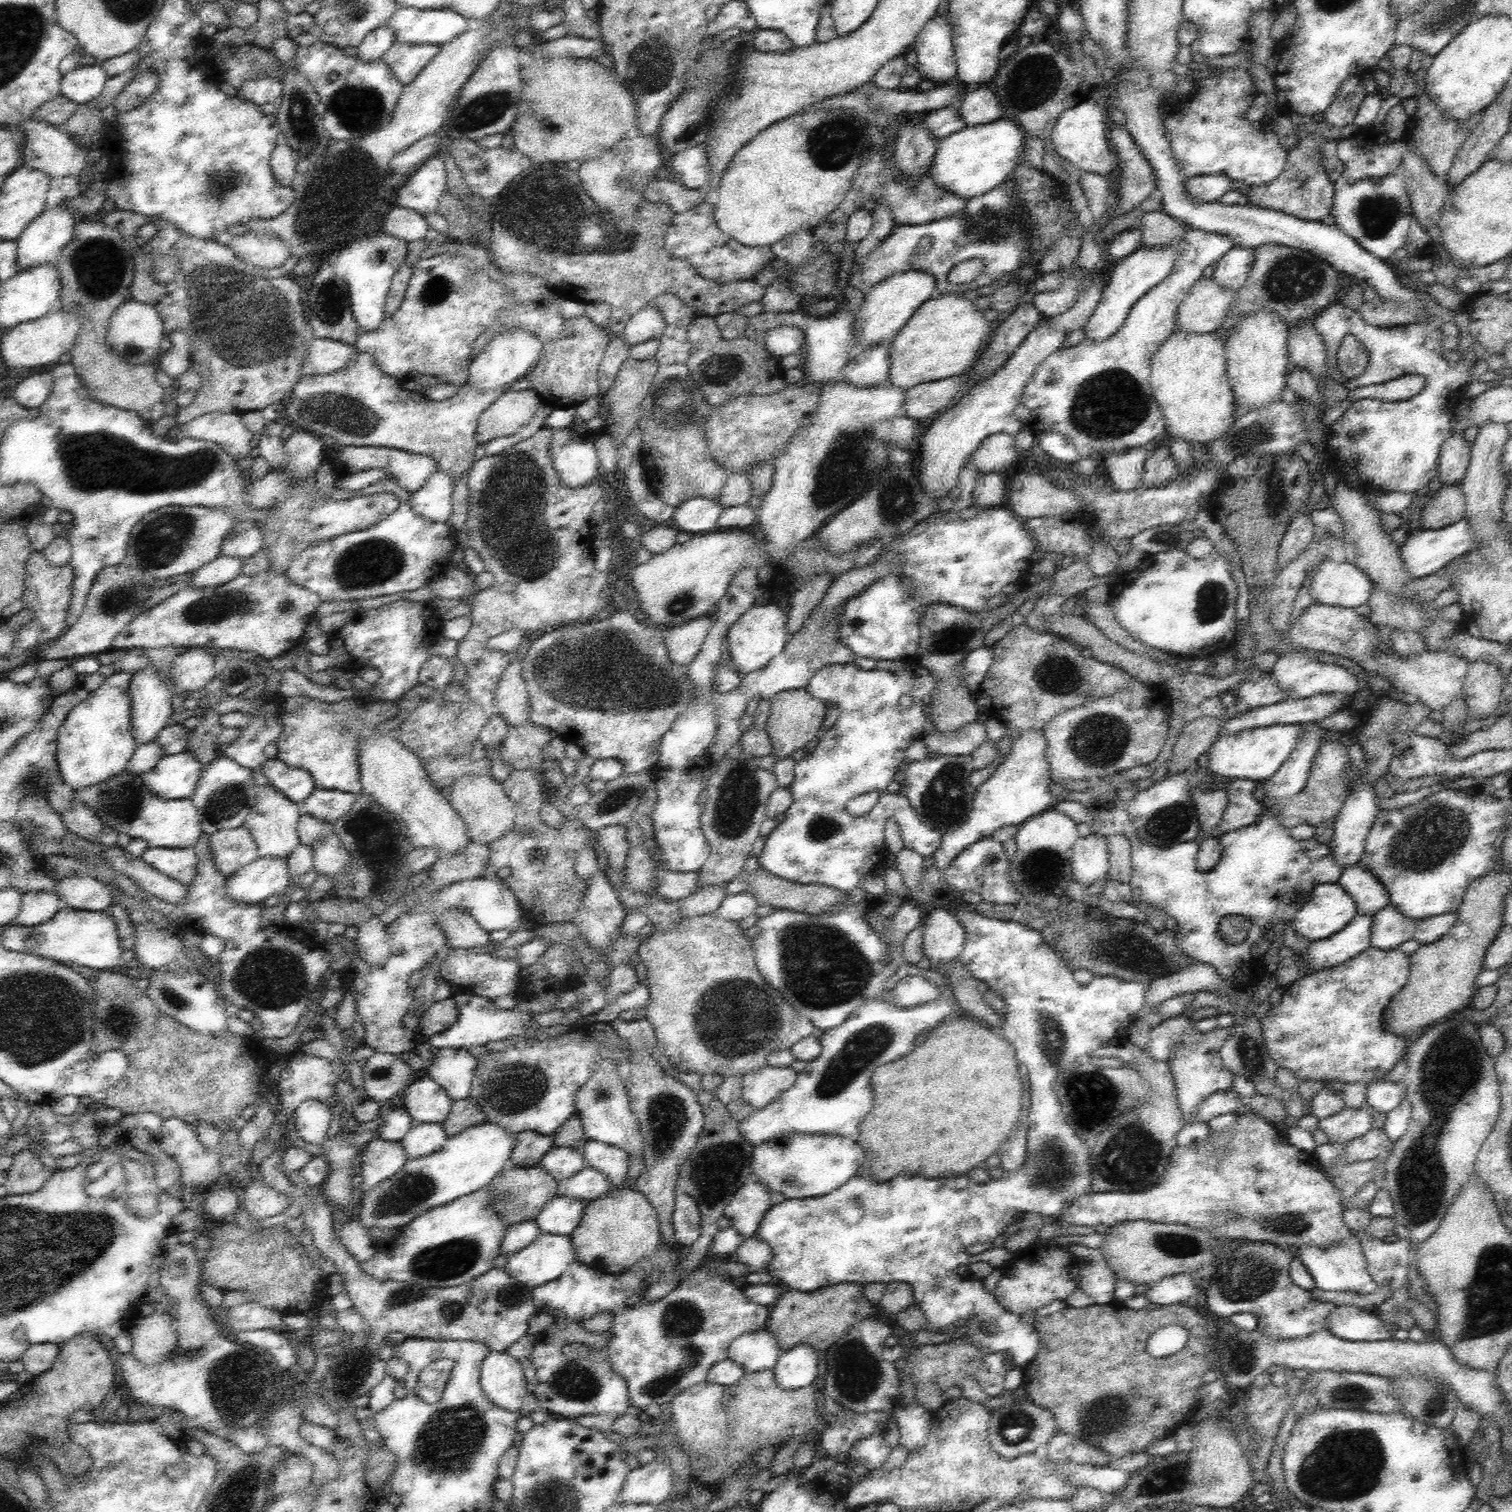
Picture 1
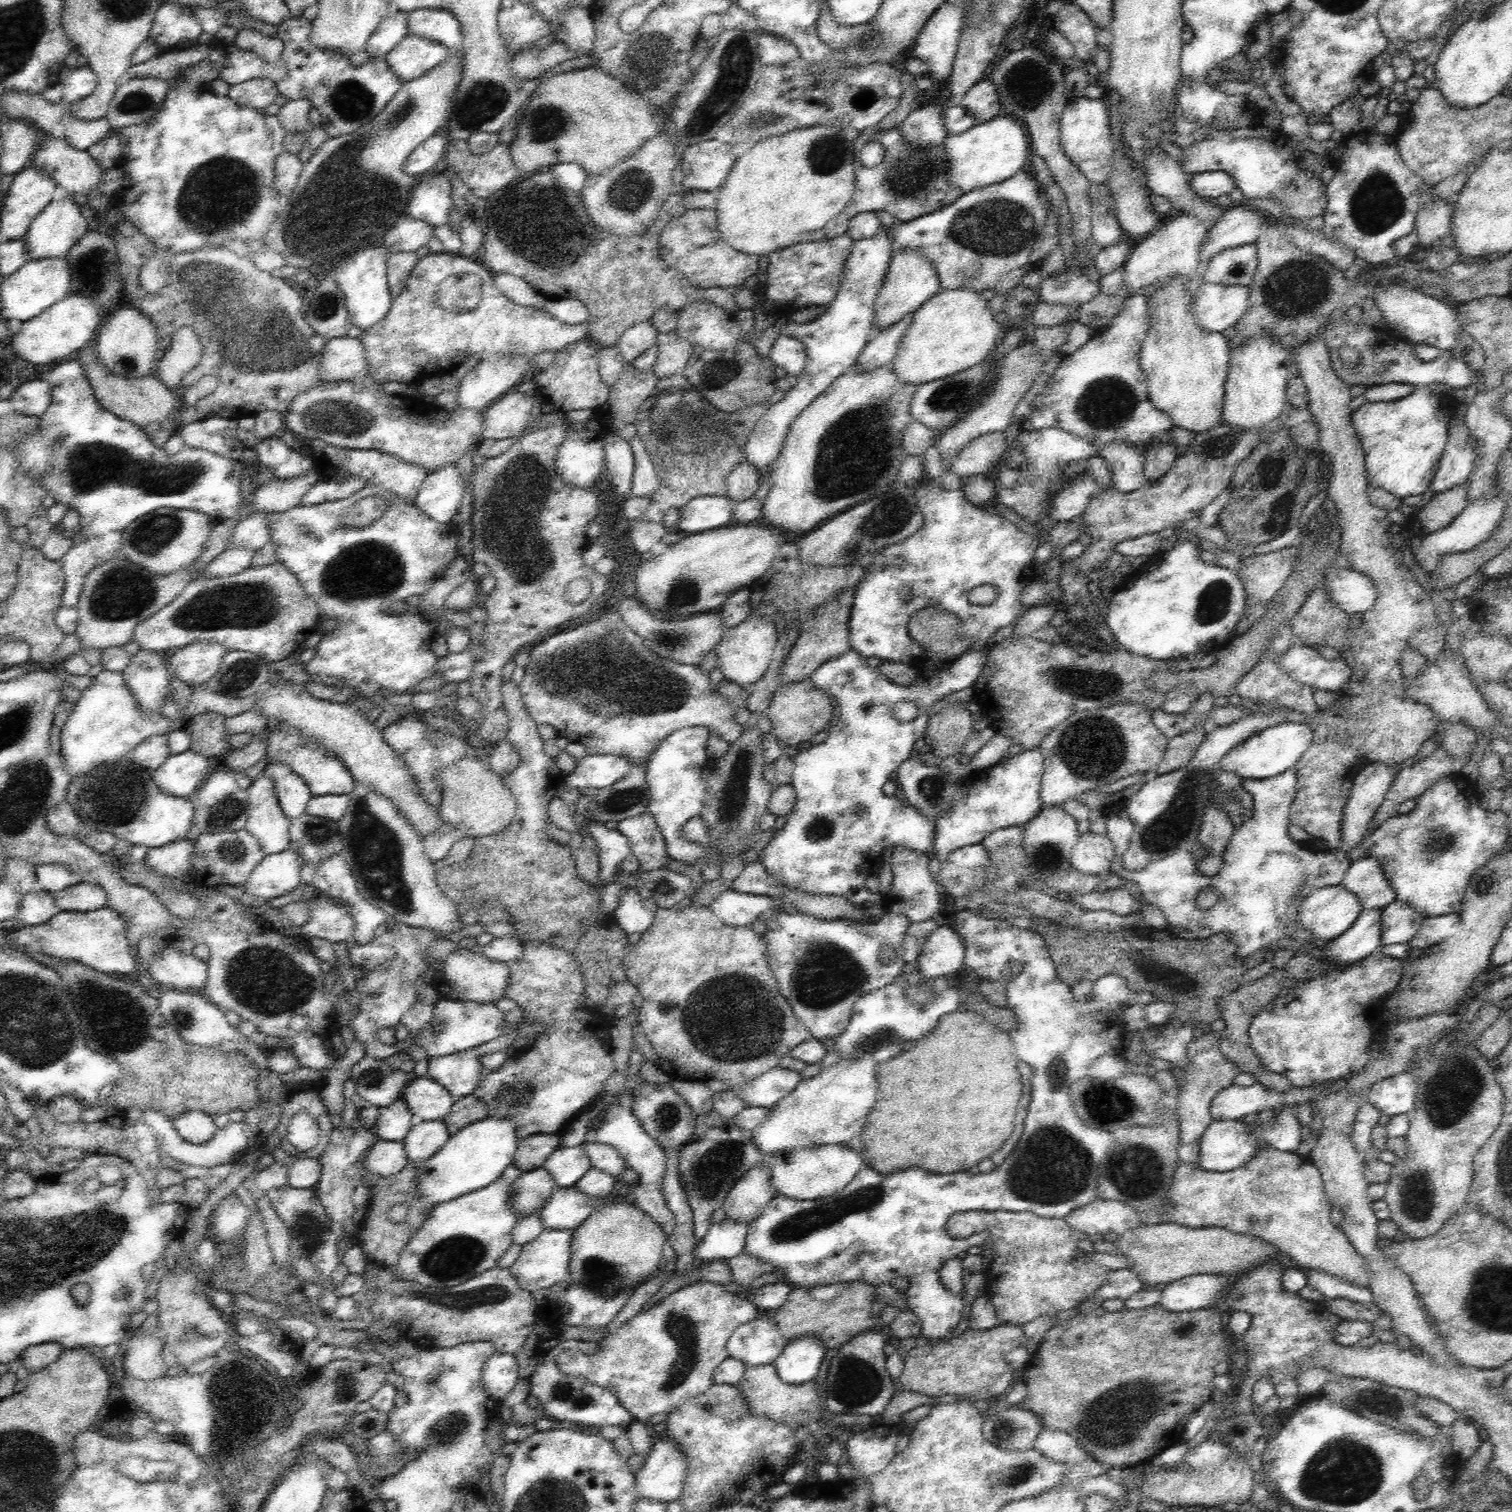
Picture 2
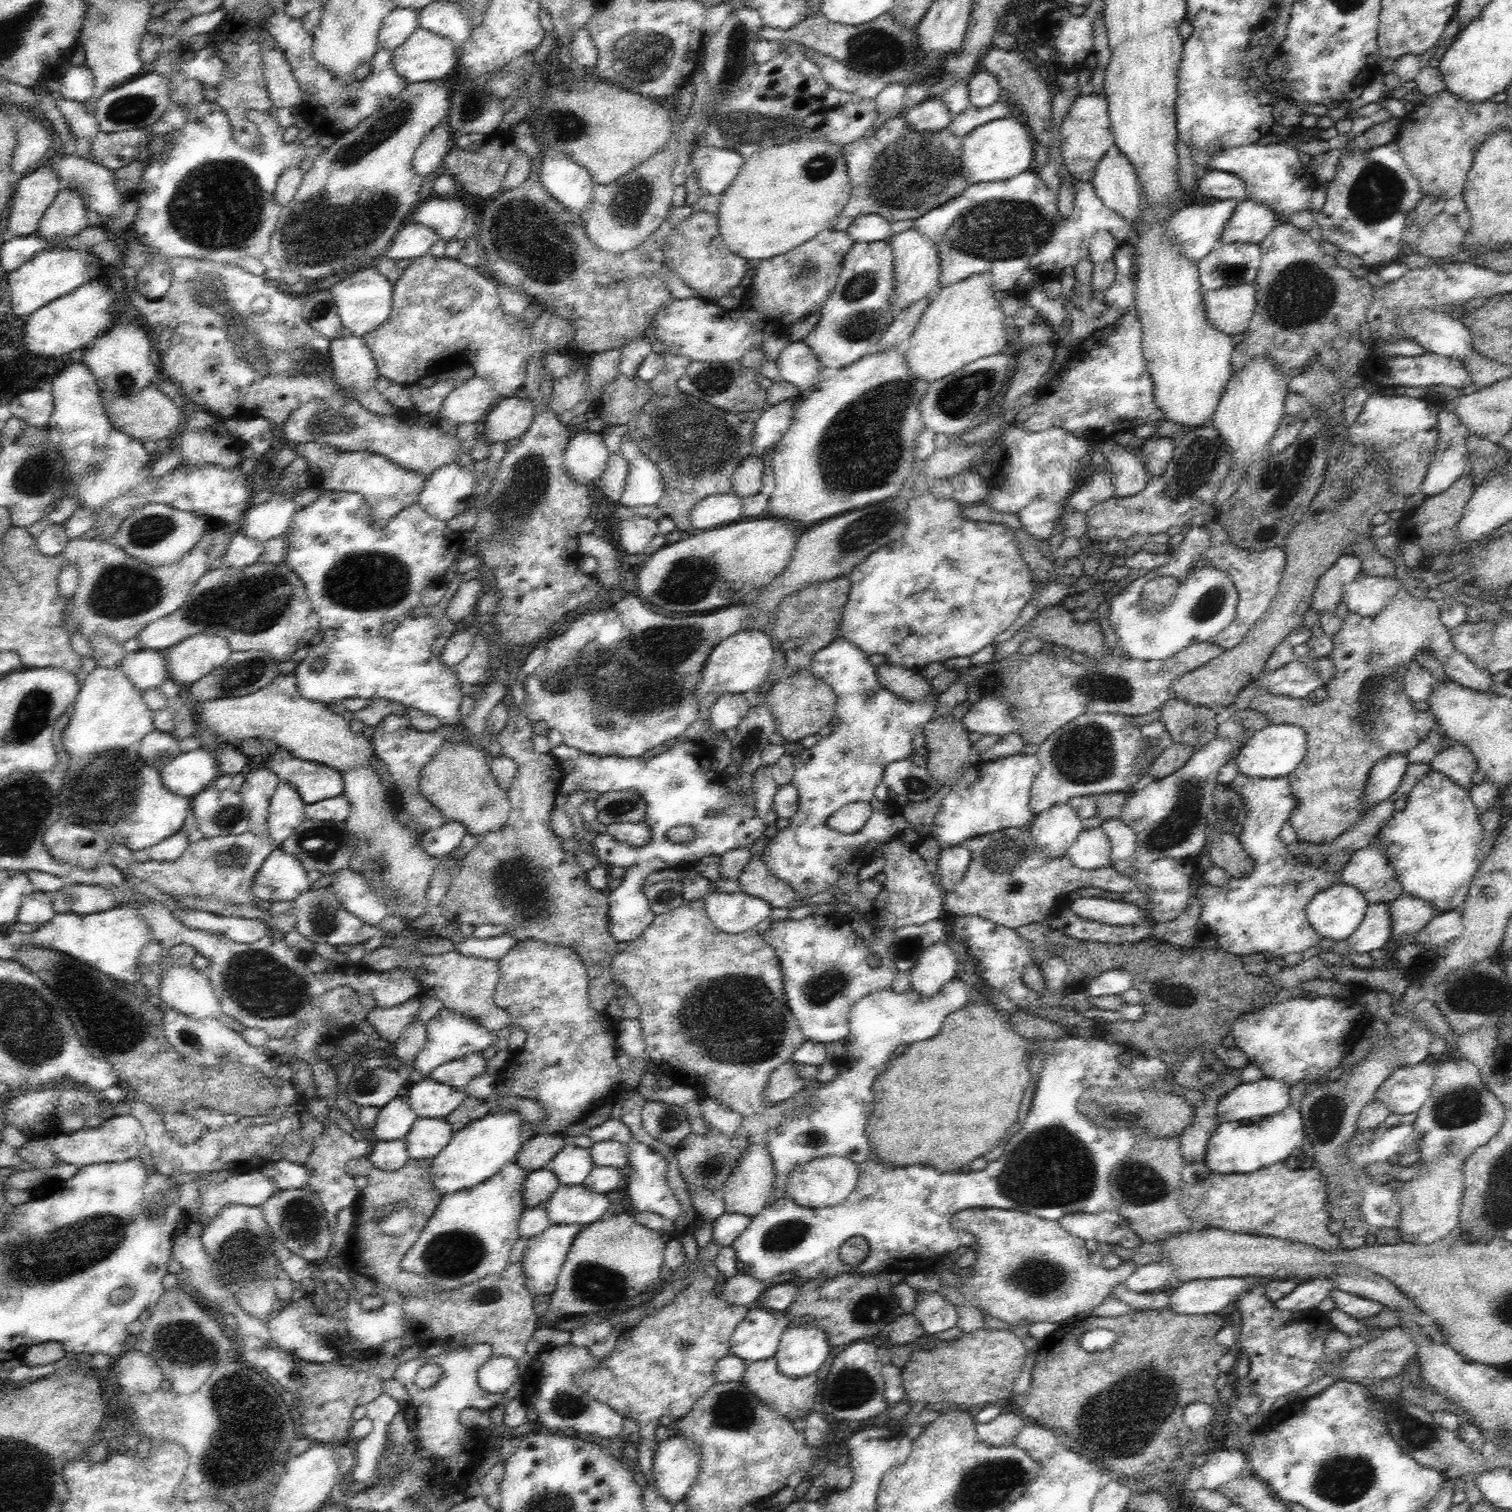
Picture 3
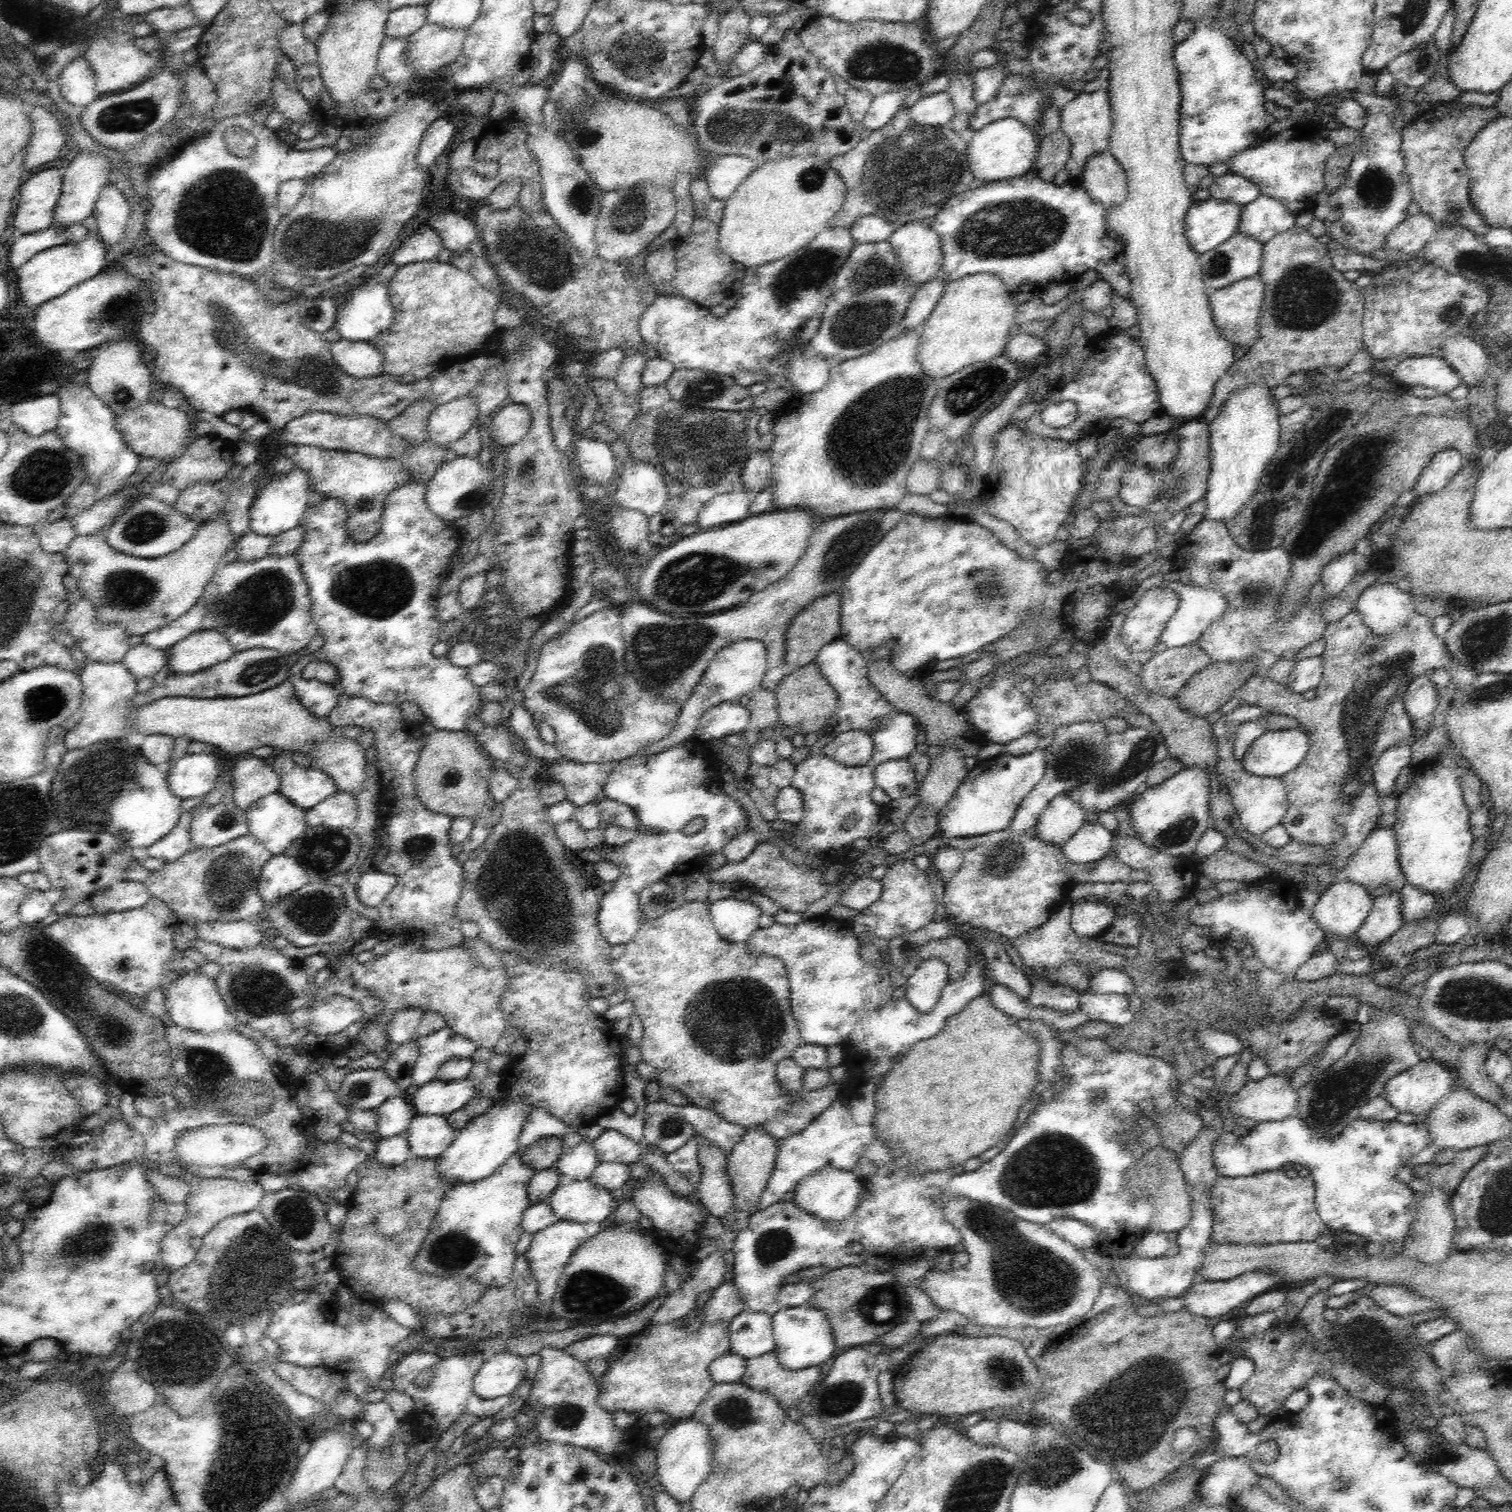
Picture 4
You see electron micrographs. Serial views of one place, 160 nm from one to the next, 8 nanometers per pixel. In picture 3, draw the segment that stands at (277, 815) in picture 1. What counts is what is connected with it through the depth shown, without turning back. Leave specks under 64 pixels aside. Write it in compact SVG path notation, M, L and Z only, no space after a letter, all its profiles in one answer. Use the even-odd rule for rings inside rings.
M251 760L245 781L238 790L244 809L248 811L252 832L267 835L267 820L271 796L280 780L275 772L264 767L258 760Z

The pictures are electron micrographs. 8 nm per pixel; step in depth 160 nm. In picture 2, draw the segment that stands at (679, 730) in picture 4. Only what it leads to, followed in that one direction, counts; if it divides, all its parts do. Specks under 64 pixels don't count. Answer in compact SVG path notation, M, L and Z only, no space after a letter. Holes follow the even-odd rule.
M746 618L740 624L727 629L715 648L717 666L721 668L723 678L741 686L753 686L769 667L777 643L777 634L776 624L770 619Z

